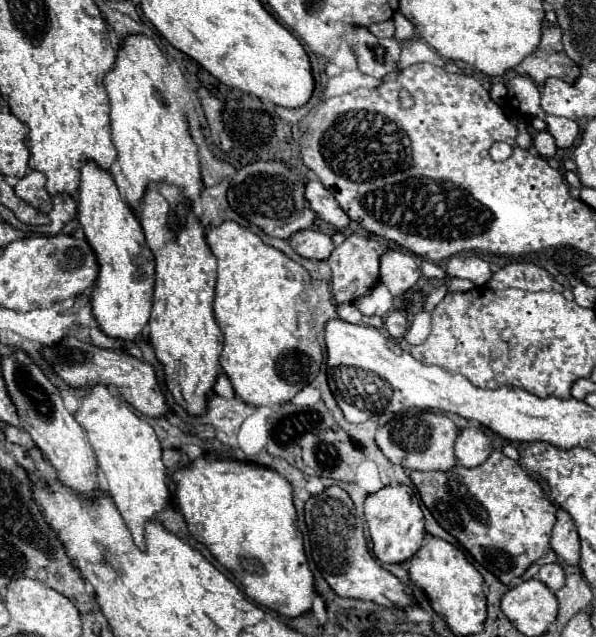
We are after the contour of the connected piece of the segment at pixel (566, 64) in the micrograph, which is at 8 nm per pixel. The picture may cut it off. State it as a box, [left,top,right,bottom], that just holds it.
[515,25,579,85]

